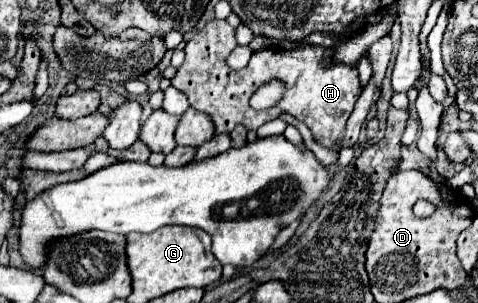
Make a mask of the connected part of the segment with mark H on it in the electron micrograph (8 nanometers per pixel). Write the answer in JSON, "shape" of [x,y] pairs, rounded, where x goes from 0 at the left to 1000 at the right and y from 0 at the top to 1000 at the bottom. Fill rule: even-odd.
{"shape":[[[441,66],[421,106],[412,106],[387,152],[387,205],[370,224],[358,277],[387,304],[395,343],[441,383],[450,409],[450,442],[487,436],[496,409],[508,409],[517,429],[542,429],[554,403],[584,389],[588,370],[617,383],[638,403],[655,436],[659,462],[697,488],[701,462],[709,462],[722,436],[722,403],[738,370],[738,350],[755,310],[755,271],[743,218],[697,211],[688,185],[697,158],[646,152],[634,165],[592,165],[592,158],[554,158],[525,185],[525,205],[492,238],[475,218],[475,185],[496,152],[492,96],[471,66]],[[567,264],[588,264],[600,297],[592,323],[563,363],[529,363],[521,350],[521,323]]]}

